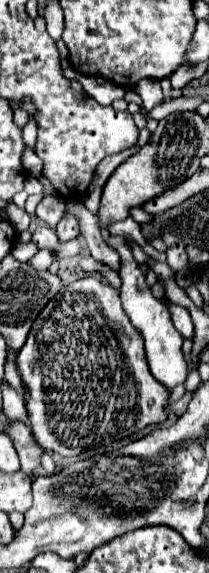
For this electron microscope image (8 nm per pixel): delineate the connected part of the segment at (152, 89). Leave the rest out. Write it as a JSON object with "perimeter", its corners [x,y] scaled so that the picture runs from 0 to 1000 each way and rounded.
{"perimeter":[[[675,138],[636,152],[636,159],[684,173],[684,187],[703,194],[722,194],[732,187],[789,180],[789,166],[780,166],[780,155],[770,155],[770,148],[761,148],[751,138]]]}

